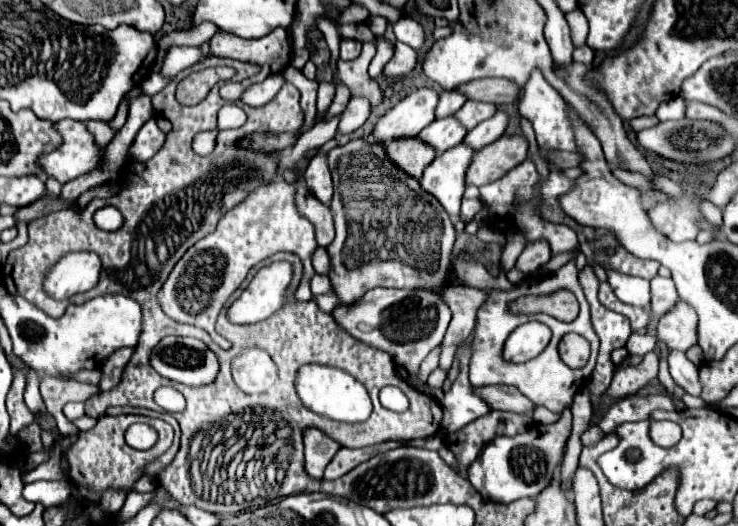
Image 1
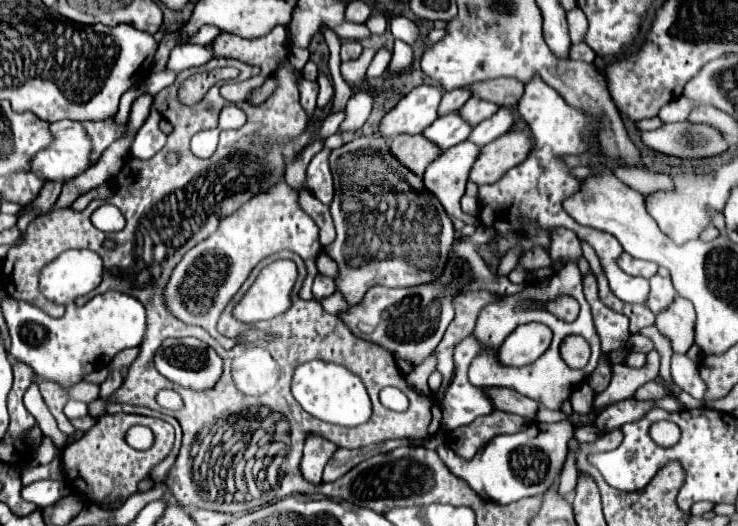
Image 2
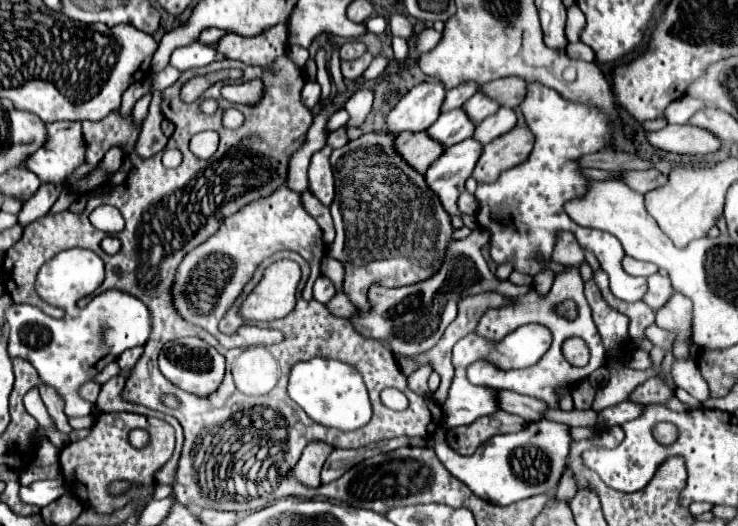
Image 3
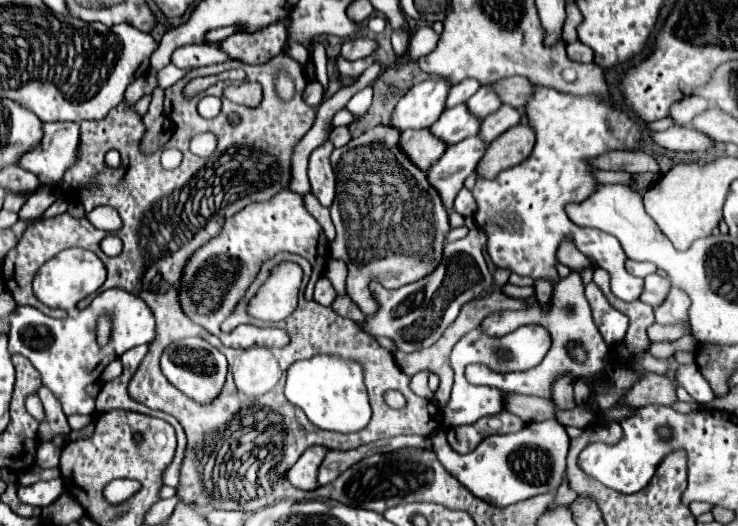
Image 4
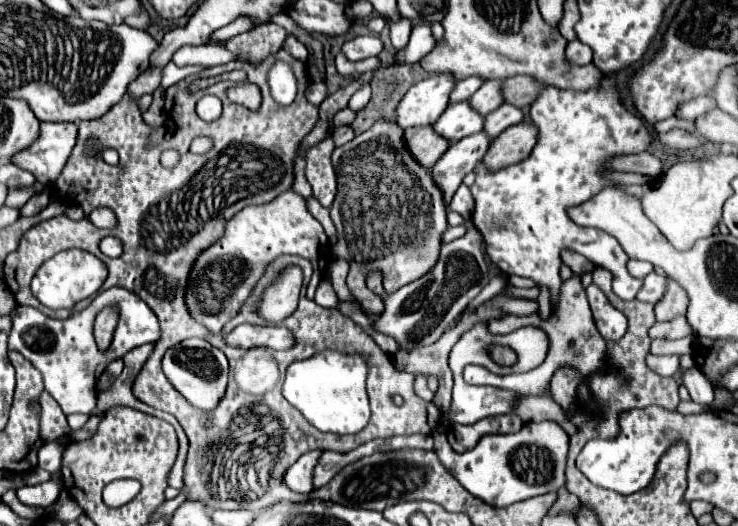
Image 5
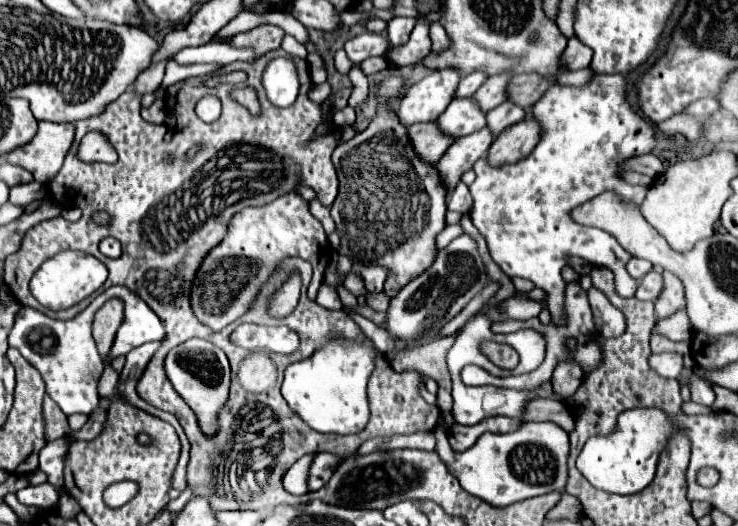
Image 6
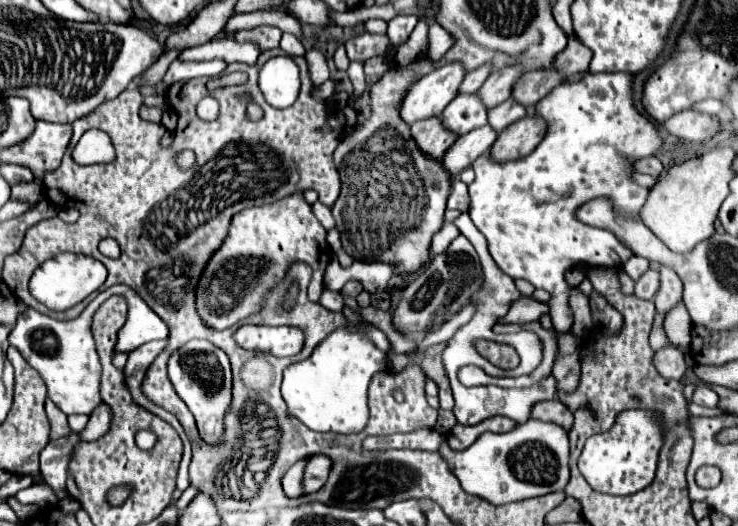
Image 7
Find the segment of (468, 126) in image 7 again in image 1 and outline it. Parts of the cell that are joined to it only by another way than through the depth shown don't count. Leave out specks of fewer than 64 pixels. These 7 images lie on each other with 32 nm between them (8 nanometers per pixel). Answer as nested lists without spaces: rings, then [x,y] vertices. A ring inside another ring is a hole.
[[[442,118],[442,120],[434,120],[432,124],[428,124],[428,128],[424,128],[420,132],[420,138],[424,144],[432,146],[436,150],[436,154],[442,154],[444,150],[456,146],[462,142],[462,138],[468,134],[468,130],[454,118]]]

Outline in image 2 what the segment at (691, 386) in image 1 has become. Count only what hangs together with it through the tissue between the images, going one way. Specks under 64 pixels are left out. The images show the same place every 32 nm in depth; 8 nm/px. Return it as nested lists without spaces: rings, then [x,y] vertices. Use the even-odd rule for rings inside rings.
[[[672,354],[672,380],[676,386],[680,386],[684,392],[688,392],[694,398],[704,396],[704,382],[700,380],[698,364],[694,364],[688,356],[684,354]]]

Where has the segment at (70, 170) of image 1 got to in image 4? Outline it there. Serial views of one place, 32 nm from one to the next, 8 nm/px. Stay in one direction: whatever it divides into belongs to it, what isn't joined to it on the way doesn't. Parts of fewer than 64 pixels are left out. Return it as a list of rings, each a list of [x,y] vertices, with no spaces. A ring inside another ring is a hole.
[[[52,122],[44,124],[44,140],[34,152],[20,158],[20,166],[40,178],[42,184],[58,184],[68,168],[78,162],[80,124]]]

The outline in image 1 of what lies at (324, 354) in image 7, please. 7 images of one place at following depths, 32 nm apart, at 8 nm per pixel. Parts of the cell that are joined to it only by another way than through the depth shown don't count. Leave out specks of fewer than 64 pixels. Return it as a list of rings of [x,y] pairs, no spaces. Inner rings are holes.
[[[308,364],[300,368],[296,390],[306,408],[332,420],[362,422],[372,412],[372,402],[366,388],[356,378],[352,378],[350,374],[344,374],[344,370],[338,370],[338,368],[328,368],[328,366],[318,366],[318,364]]]

